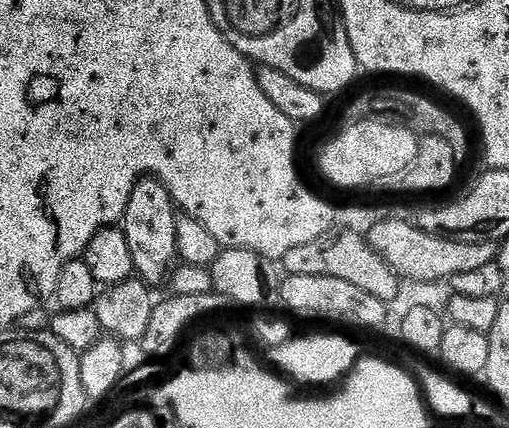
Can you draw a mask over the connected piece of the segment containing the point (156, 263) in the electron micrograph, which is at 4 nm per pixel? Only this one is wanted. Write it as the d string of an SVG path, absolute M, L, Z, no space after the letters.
M145 176L139 179L134 192L130 192L130 200L126 204L122 229L126 236L126 244L130 244L133 271L148 284L155 284L154 282L167 283L178 262L176 257L178 252L178 207L170 196L167 186L163 186L154 176Z

